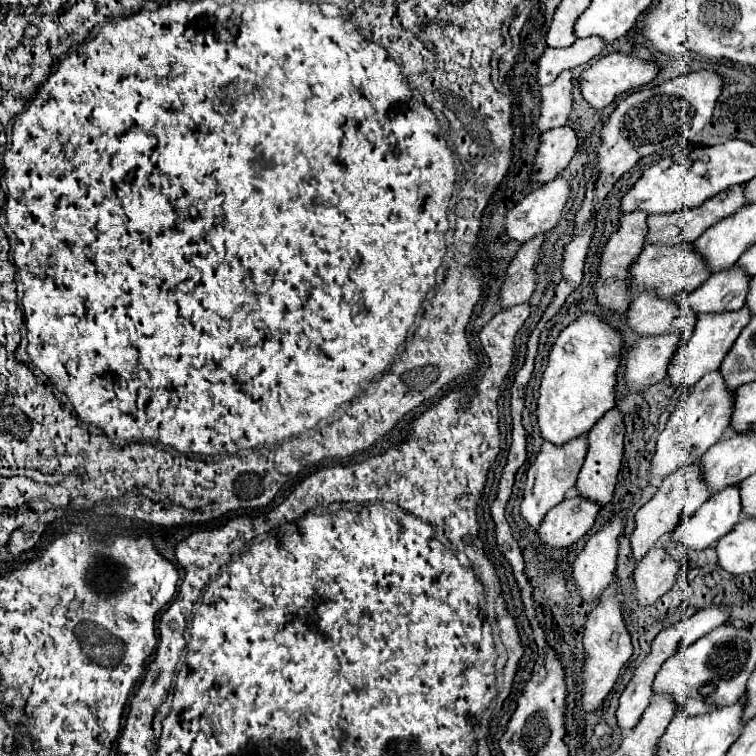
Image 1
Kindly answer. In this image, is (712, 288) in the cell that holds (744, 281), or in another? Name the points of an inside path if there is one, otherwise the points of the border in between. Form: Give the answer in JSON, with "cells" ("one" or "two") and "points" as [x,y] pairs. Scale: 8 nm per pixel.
{"cells":"one","points":[[720,293]]}

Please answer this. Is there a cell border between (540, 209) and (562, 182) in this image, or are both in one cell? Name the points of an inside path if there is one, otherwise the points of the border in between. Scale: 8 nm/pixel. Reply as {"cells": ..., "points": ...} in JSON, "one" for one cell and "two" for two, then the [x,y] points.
{"cells":"one","points":[[547,198]]}

